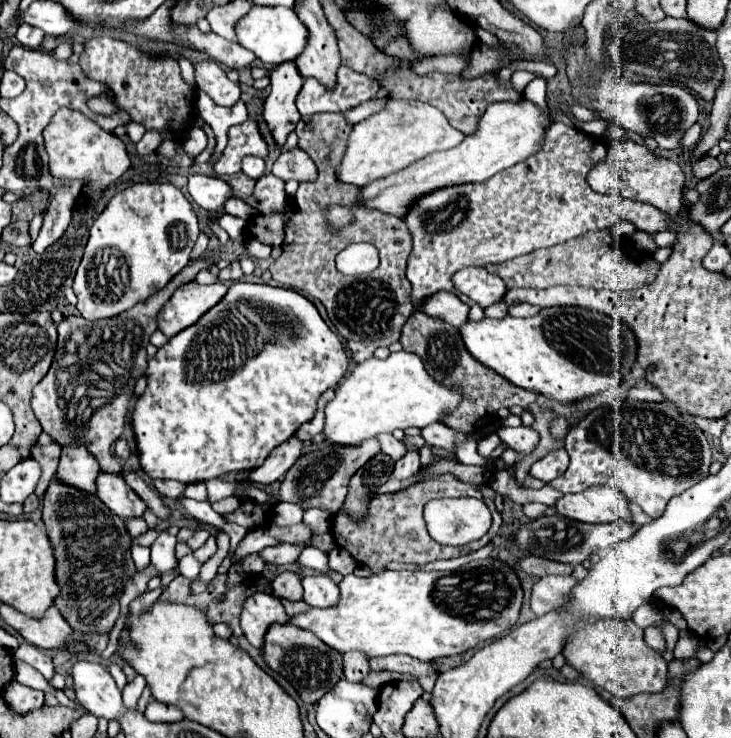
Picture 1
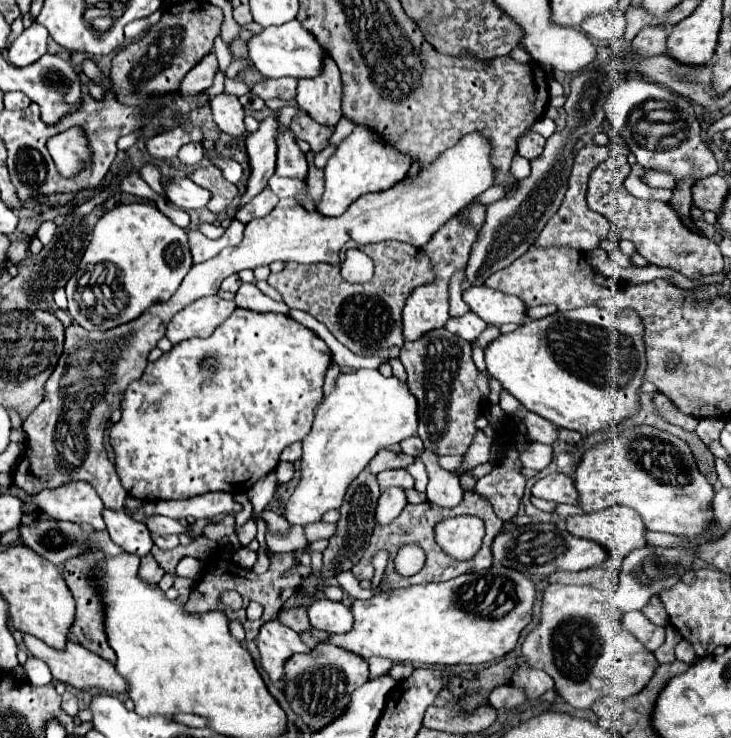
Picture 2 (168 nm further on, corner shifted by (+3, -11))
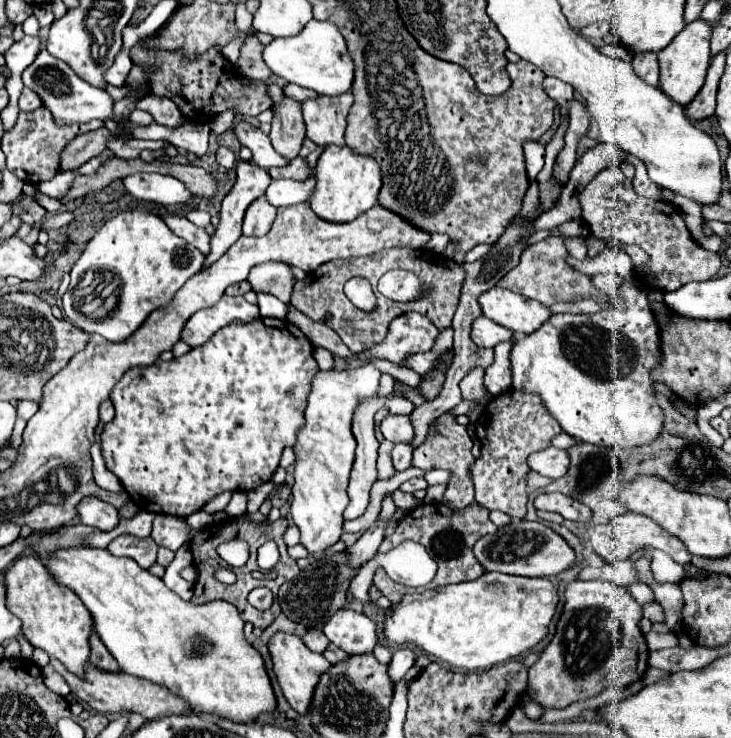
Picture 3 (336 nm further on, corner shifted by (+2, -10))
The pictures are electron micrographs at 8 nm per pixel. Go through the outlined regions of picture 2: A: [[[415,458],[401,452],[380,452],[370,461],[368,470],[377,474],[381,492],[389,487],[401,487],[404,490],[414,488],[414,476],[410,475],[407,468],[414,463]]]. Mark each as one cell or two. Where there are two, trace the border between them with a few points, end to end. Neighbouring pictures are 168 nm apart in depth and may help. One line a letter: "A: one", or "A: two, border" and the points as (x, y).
A: two, border (406, 470), (403, 468), (381, 469), (377, 474)

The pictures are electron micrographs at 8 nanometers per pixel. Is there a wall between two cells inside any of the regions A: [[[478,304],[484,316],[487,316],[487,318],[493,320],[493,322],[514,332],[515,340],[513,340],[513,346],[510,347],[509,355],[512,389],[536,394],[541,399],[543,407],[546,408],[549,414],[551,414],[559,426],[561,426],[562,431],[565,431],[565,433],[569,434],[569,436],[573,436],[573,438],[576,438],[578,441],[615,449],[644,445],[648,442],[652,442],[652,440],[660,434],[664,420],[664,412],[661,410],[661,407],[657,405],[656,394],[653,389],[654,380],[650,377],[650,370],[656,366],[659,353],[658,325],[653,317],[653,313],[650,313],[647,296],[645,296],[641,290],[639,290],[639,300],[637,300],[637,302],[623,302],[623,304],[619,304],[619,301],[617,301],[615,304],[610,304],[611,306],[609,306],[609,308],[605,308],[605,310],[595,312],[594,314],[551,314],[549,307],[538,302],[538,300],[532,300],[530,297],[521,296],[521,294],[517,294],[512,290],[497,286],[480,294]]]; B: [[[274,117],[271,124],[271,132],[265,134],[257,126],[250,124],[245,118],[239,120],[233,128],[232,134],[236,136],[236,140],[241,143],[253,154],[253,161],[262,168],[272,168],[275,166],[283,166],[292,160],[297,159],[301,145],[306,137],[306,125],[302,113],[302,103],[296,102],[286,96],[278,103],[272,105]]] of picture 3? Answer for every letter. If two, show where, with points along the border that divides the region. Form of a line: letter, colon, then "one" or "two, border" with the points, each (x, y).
A: two, border (552, 315), (536, 329), (515, 338)
B: two, border (268, 134), (272, 147), (286, 162)

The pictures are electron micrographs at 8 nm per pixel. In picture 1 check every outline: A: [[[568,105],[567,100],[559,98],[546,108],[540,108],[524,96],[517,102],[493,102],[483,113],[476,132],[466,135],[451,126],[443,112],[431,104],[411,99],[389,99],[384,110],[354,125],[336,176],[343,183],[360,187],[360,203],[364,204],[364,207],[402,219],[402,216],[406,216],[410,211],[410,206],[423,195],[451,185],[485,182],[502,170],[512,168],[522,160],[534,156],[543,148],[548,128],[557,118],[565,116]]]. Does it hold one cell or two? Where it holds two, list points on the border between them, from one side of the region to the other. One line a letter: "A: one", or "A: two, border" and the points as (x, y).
A: two, border (466, 135), (449, 149), (429, 153), (396, 172), (360, 187)

